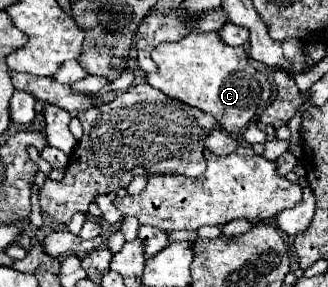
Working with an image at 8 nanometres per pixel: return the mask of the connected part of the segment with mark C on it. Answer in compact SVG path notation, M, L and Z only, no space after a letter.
M189 33L175 43L161 43L151 57L159 69L147 75L149 85L213 115L227 133L241 133L269 103L271 85L267 77L249 65L243 47L225 45L217 33Z

